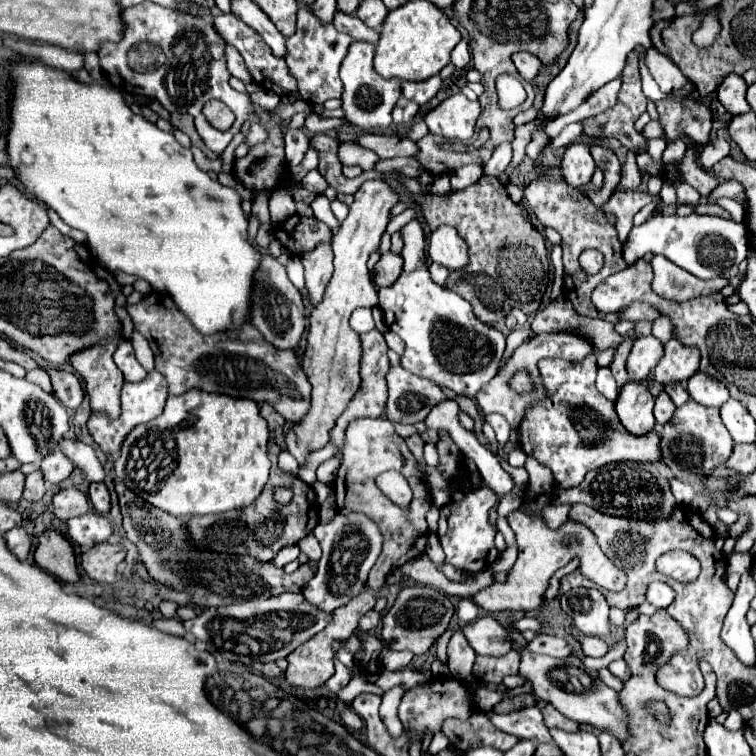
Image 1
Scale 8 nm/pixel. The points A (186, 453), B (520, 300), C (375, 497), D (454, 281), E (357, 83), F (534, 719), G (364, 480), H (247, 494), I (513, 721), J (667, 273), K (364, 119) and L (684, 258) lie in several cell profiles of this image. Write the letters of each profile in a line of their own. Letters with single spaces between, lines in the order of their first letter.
A H
B D
C G
E K
F I
J
L

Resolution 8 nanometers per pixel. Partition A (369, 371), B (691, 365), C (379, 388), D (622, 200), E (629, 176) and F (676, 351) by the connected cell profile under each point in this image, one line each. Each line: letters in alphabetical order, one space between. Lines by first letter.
A C
B F
D
E

